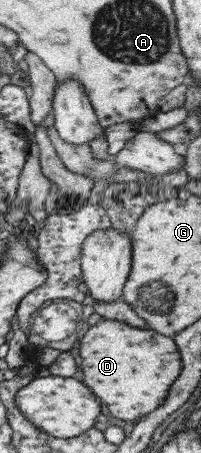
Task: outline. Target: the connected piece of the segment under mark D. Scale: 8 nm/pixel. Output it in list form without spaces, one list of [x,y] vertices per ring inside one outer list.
[[[104,320],[89,326],[87,331],[80,333],[77,342],[77,351],[81,356],[81,368],[83,368],[83,380],[85,386],[91,388],[91,392],[99,398],[101,404],[111,412],[111,416],[119,420],[135,420],[143,414],[149,414],[155,410],[163,398],[167,396],[169,386],[175,382],[181,372],[181,359],[172,337],[165,340],[161,334],[157,334],[150,328],[133,328],[115,320]]]

